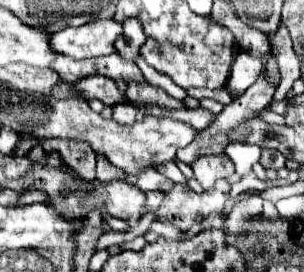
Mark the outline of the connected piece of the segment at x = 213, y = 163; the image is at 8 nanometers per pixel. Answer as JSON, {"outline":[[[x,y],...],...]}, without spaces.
{"outline":[[[226,154],[204,156],[192,164],[196,180],[204,186],[204,190],[212,190],[218,178],[228,178],[234,174],[234,164]]]}

